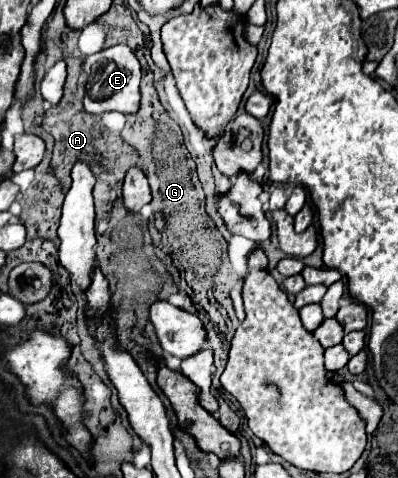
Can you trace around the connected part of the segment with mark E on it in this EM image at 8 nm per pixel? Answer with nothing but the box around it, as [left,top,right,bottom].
[82,44,140,114]

